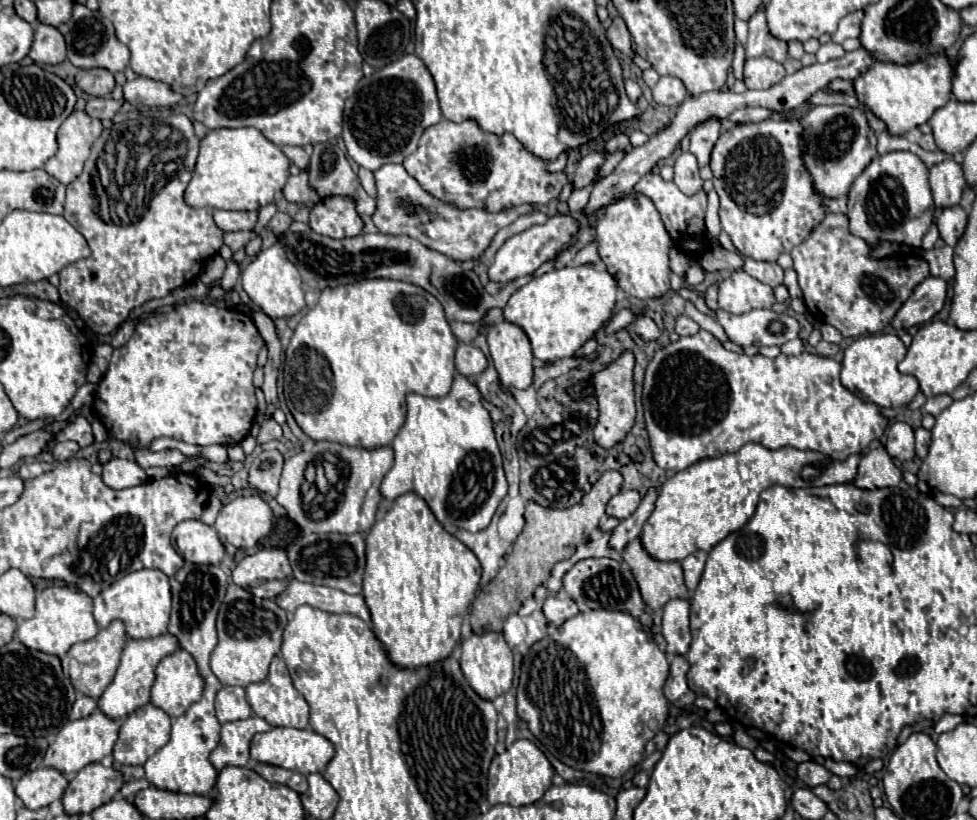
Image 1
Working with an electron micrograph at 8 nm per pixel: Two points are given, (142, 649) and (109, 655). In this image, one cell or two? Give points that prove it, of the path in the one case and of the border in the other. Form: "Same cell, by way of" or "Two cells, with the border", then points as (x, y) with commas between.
Two cells, with the border (97, 701), (108, 687), (108, 684), (114, 679), (127, 639)

